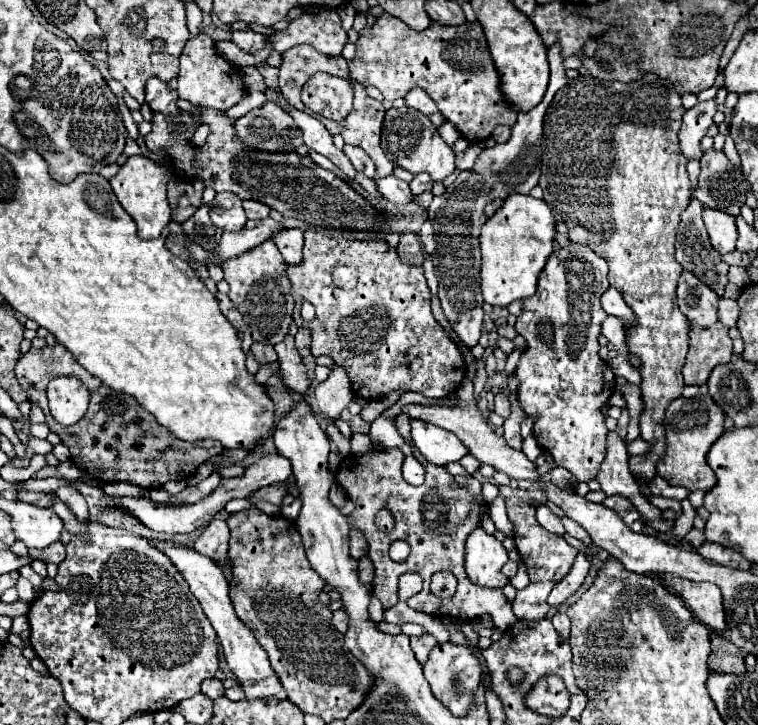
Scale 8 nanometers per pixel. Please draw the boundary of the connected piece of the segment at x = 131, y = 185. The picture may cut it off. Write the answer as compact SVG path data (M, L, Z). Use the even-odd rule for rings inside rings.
M130 156L126 164L120 166L118 174L110 178L118 202L138 224L140 238L160 238L162 228L170 222L170 204L166 198L166 184L170 176L172 176L170 168L160 166L144 156Z

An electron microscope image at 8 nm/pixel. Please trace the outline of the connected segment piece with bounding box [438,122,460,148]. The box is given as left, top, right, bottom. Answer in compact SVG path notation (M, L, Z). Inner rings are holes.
M446 122L446 124L442 124L440 128L438 128L438 132L440 132L440 136L442 136L442 140L448 144L448 146L452 146L454 148L454 142L460 138L460 134L458 134L458 130L450 124L450 122Z

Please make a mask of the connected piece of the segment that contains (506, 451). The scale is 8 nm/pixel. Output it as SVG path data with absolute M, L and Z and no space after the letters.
M466 376L462 380L462 386L458 388L458 404L456 406L422 406L422 404L406 404L402 406L402 412L412 416L414 420L422 420L422 422L430 422L434 426L446 428L448 432L456 434L464 446L470 450L470 454L474 458L478 458L482 464L490 464L496 470L508 474L510 478L516 480L532 480L532 482L540 482L540 476L536 472L536 464L530 462L522 450L512 450L502 436L496 436L494 430L488 426L488 420L482 416L482 412L478 410L476 398L474 398L474 388L472 388L472 380Z

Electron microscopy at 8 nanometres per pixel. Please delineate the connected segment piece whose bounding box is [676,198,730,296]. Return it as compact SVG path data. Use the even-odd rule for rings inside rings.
M692 198L690 206L680 216L678 236L676 236L676 260L682 264L684 270L694 272L706 286L710 286L718 296L724 294L724 288L728 284L728 264L722 260L722 256L712 248L708 240L708 232L702 222L702 204L698 204L696 198Z

